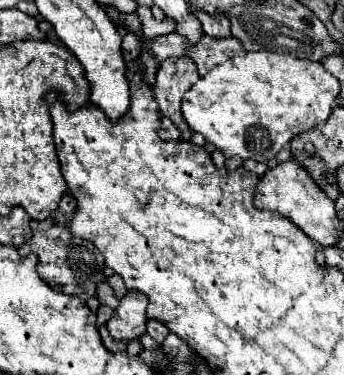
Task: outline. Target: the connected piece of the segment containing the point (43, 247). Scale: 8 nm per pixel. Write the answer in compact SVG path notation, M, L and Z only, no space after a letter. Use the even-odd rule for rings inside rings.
M66 192L60 200L58 212L54 212L50 218L42 220L42 222L32 220L32 238L21 245L18 252L21 256L27 256L30 253L38 256L38 274L52 288L88 300L90 296L96 296L96 284L100 280L104 280L104 268L106 266L104 266L102 254L98 252L98 248L94 244L90 244L90 240L74 238L70 234L68 226L70 226L74 208L76 208L76 202Z

